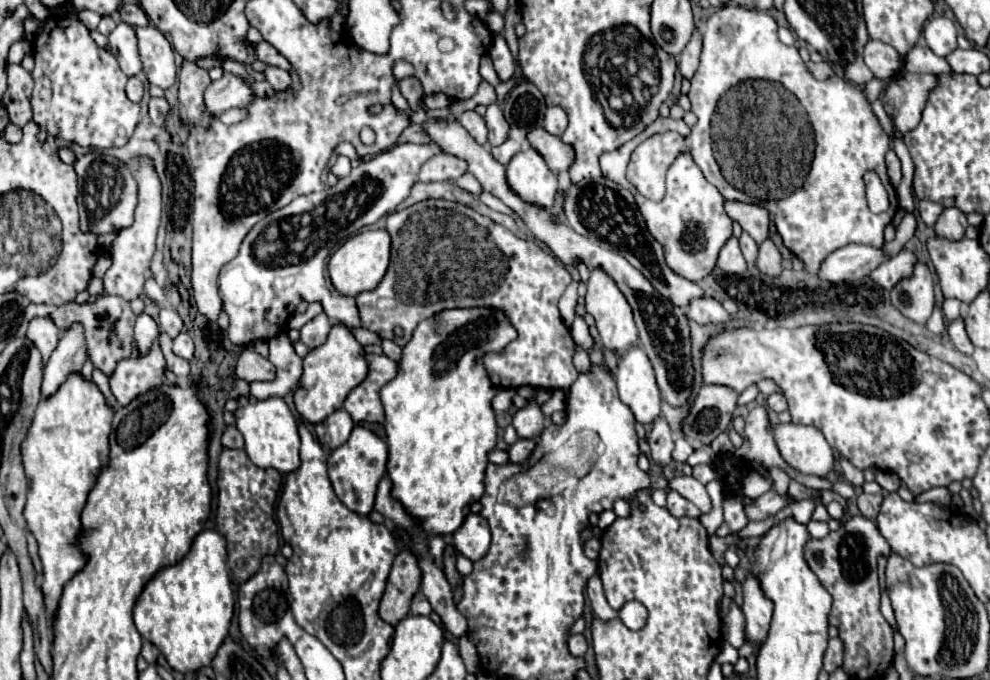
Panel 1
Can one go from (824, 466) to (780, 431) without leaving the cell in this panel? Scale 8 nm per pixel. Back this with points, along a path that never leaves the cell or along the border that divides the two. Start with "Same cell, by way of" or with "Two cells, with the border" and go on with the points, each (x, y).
Same cell, by way of (820, 448)

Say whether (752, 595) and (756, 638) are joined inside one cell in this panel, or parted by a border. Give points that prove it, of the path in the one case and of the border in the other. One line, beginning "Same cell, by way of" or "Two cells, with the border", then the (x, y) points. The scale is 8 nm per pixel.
Same cell, by way of (755, 636)

